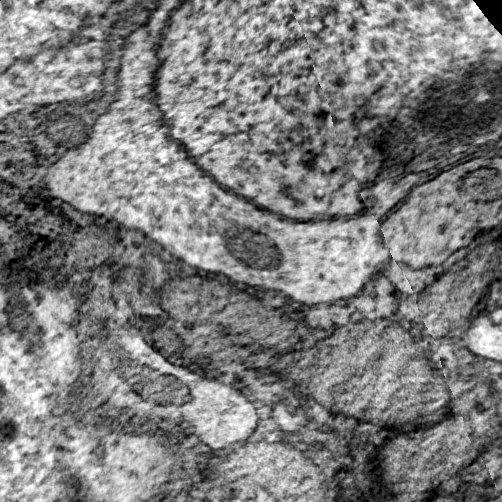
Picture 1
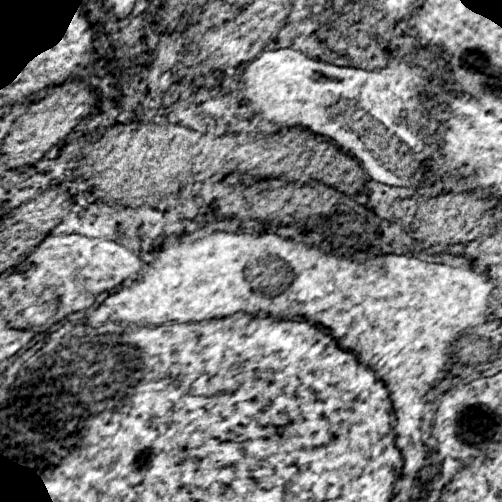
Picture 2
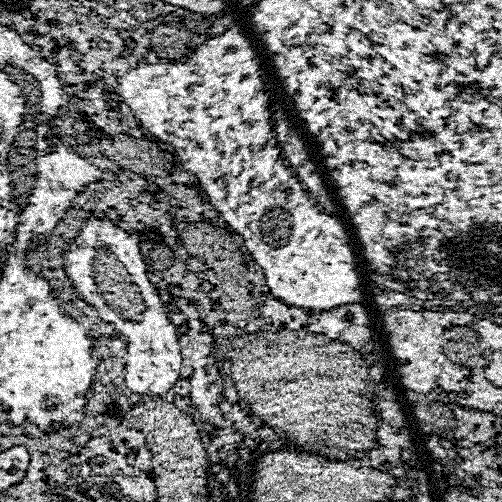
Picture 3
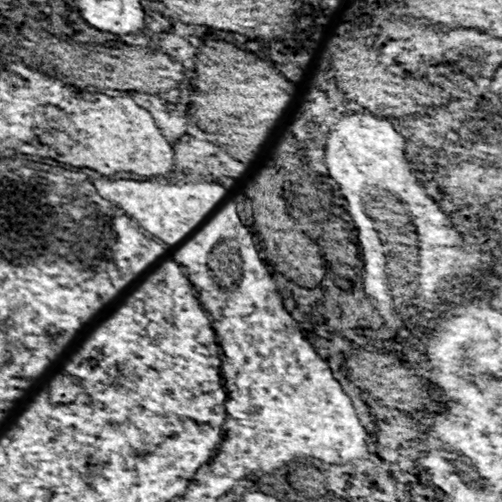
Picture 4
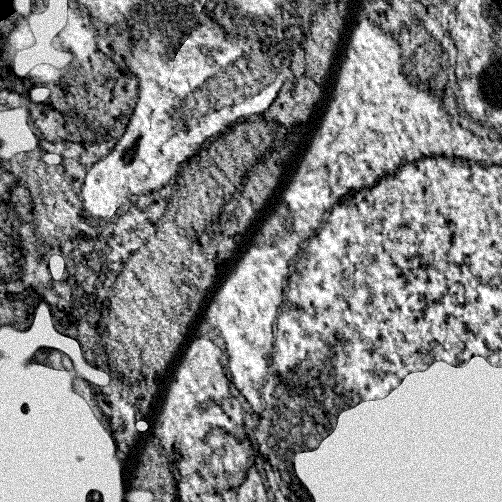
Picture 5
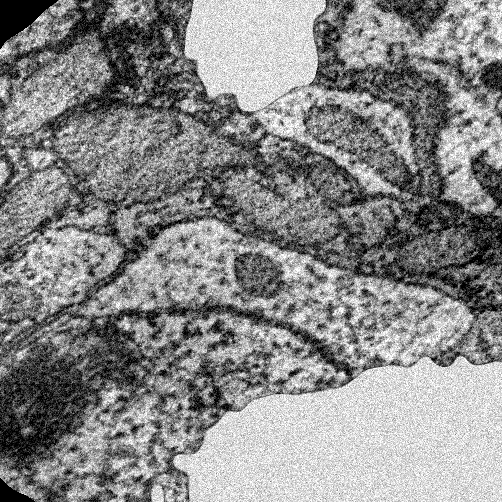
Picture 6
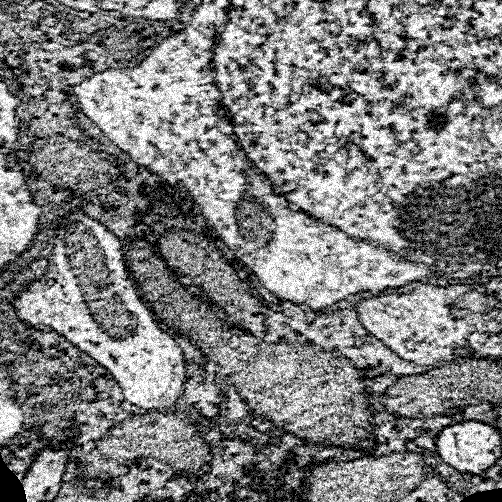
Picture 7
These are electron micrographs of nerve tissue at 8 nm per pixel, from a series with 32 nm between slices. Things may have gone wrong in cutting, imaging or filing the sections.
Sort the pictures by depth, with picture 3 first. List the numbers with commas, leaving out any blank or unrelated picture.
3, 1, 6, 4, 7, 2, 5

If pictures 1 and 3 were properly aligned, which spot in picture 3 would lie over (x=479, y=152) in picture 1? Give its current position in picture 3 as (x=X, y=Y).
(x=475, y=308)

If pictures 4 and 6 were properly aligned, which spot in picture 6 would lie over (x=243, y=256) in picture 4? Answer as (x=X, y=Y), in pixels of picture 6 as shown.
(x=269, y=258)

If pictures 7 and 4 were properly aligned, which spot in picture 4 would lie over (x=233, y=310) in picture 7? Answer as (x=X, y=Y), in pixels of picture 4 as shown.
(x=265, y=183)

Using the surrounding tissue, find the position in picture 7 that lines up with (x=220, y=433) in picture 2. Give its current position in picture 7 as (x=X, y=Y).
(x=361, y=102)

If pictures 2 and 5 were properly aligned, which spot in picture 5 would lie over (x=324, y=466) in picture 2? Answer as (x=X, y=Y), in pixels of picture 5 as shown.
(x=472, y=241)

